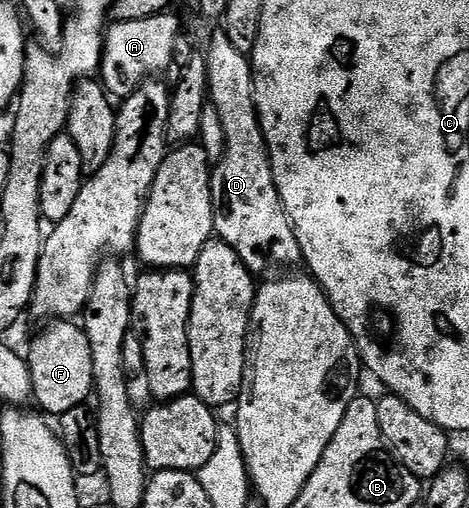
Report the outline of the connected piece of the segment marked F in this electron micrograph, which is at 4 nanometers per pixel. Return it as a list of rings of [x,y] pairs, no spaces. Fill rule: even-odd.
[[[56,319],[44,327],[47,328],[25,351],[25,358],[31,371],[34,402],[39,402],[48,416],[58,417],[69,413],[69,409],[84,406],[88,402],[86,399],[92,398],[95,389],[93,349],[89,349],[89,337],[78,322]]]

